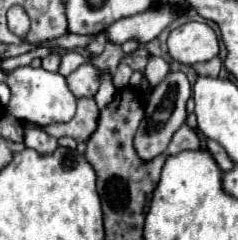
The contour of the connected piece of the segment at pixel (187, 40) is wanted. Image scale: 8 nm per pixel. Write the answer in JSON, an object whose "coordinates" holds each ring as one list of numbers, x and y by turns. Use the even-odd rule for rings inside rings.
{"coordinates":[[187,22,171,30,167,46,175,62,191,66,215,58,221,50,221,36,207,22]]}

